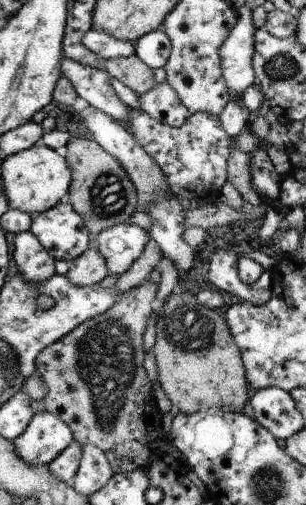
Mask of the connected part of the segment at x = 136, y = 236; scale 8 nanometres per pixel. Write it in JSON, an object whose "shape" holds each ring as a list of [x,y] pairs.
{"shape":[[[120,223],[118,227],[109,227],[93,237],[96,249],[106,258],[109,275],[118,276],[126,273],[142,255],[148,241],[149,232],[132,223]]]}

